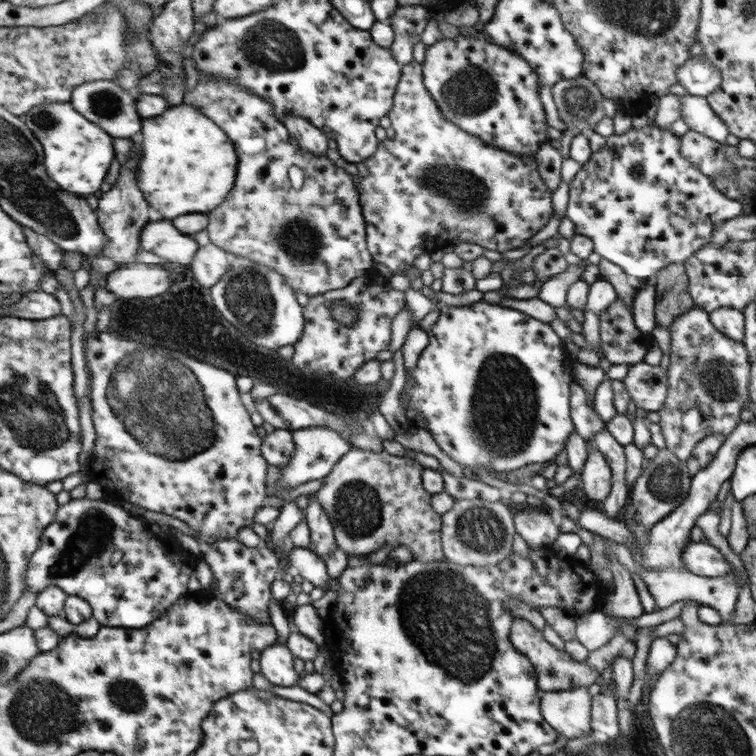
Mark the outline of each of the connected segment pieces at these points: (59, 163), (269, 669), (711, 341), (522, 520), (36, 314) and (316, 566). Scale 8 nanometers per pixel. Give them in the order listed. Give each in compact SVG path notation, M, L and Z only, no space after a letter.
M56 102L34 107L23 118L46 148L48 174L64 188L80 196L96 194L116 158L116 138L99 124L78 112L73 102Z
M277 642L262 652L261 672L275 685L298 686L303 672L296 669L297 659L288 645Z
M694 306L686 314L678 315L670 326L671 352L670 366L667 370L668 394L664 406L658 410L660 427L666 442L678 459L687 462L693 451L705 436L724 435L728 437L741 422L740 411L750 404L749 377L752 362L749 360L749 350L743 341L734 340L722 333L710 320L709 314Z
M518 510L517 513L514 524L529 547L550 546L561 533L548 510Z
M41 291L23 297L18 304L10 307L8 314L28 320L48 320L64 315L64 307L55 294Z
M295 547L290 552L290 559L299 579L307 579L314 586L329 590L328 578L332 582L332 576L328 572L328 564L324 560L319 560L312 549Z

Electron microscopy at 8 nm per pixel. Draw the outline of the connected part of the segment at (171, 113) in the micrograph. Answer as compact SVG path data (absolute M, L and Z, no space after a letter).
M181 104L173 106L166 114L144 118L144 158L140 166L140 184L150 200L152 208L160 210L166 220L176 220L192 212L210 212L224 204L224 198L232 192L238 176L238 150L228 134L210 120L206 113L196 106Z

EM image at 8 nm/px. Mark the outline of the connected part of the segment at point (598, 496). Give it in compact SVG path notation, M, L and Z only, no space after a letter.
M595 446L588 448L588 458L581 472L586 496L601 505L612 489L612 472L606 457Z

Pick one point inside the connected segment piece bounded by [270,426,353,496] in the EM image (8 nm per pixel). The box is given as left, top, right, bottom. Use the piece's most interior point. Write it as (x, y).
(320, 449)

